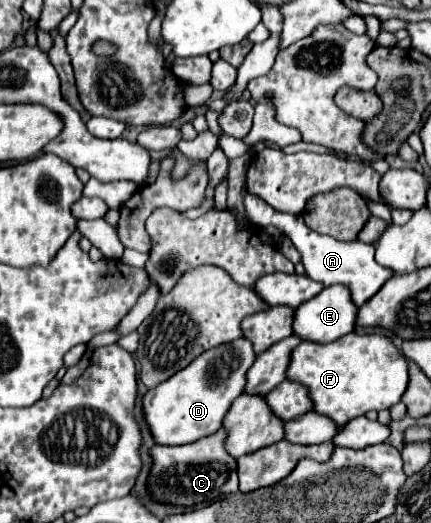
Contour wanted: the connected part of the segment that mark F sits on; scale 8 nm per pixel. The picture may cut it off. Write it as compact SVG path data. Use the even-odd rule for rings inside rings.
M348 333L326 345L300 343L290 355L286 379L304 385L312 399L312 411L330 417L340 427L340 421L352 421L370 409L396 405L408 385L408 363L390 339Z

